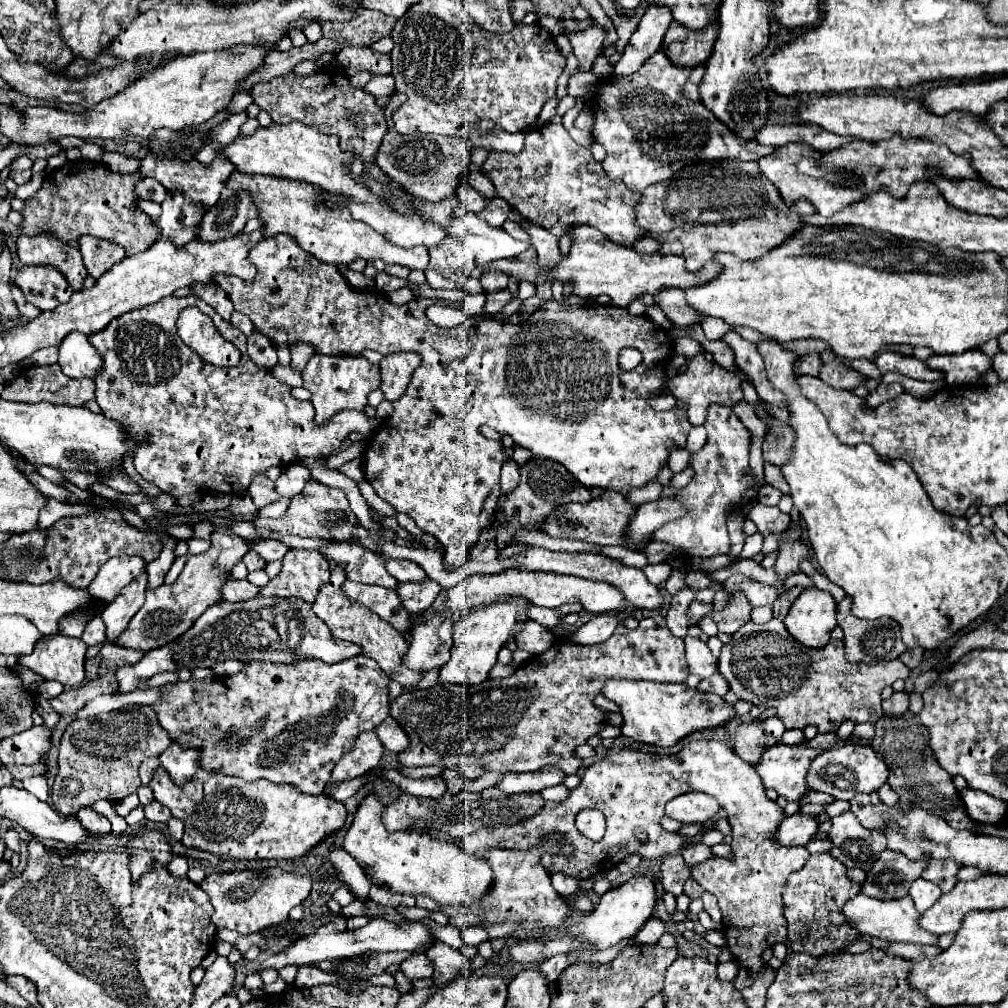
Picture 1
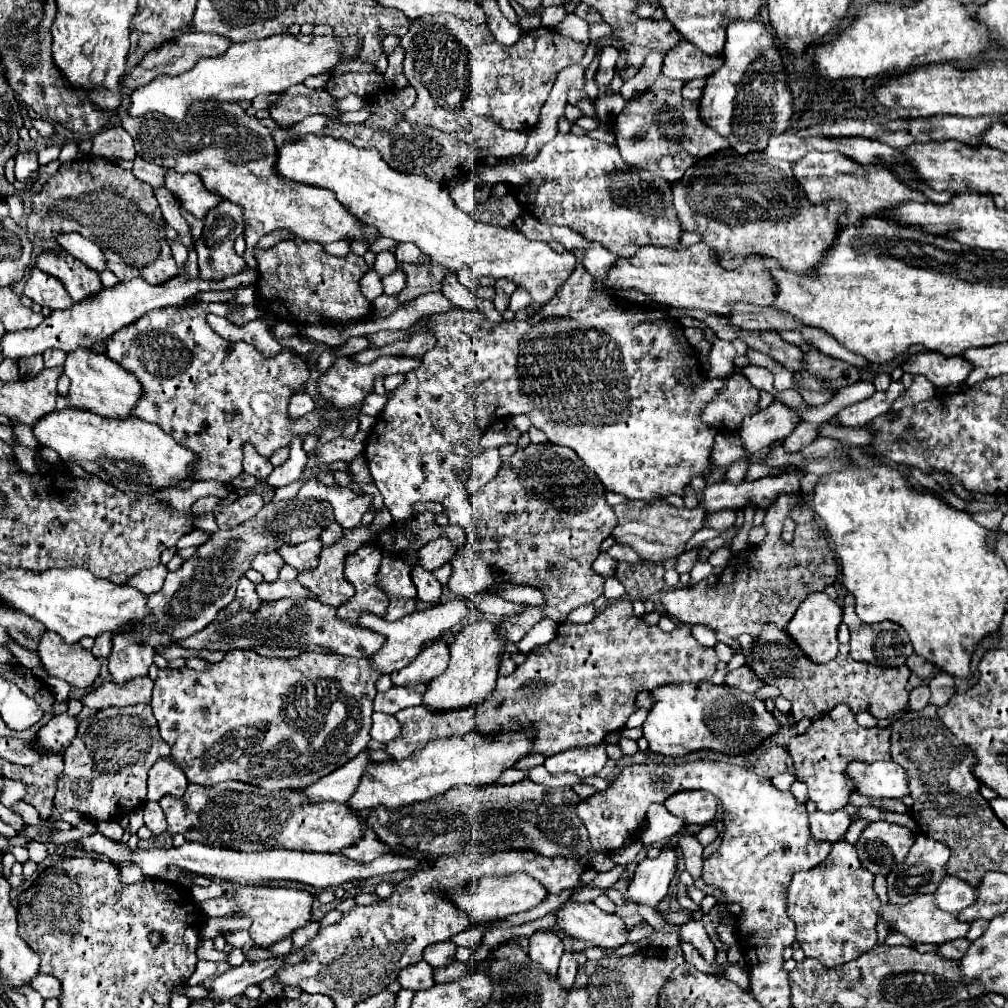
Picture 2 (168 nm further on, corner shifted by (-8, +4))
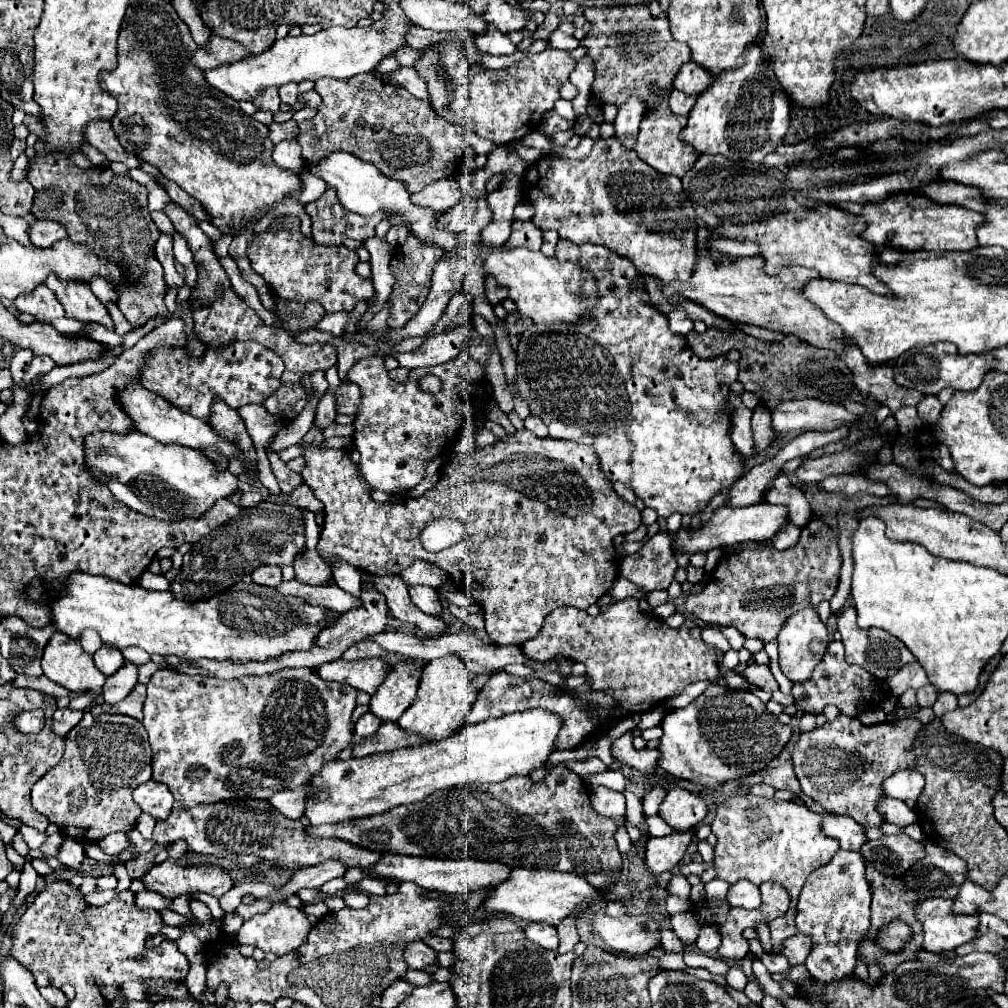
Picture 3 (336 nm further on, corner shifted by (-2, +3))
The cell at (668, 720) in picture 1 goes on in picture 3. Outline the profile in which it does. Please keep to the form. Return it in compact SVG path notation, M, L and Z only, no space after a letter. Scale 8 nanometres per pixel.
M709 685L685 709L675 709L667 713L661 723L661 729L663 729L663 737L659 747L661 751L659 767L669 775L673 775L675 779L695 781L709 789L765 769L767 763L773 761L783 751L783 747L789 743L793 735L793 727L783 725L775 715L771 715L759 697L747 691L731 691L725 685Z

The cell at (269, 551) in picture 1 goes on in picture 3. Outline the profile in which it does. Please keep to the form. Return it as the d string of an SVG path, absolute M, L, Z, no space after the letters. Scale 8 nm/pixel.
M303 551L295 563L293 569L297 573L297 581L307 585L327 585L331 581L331 567L327 565L317 551Z

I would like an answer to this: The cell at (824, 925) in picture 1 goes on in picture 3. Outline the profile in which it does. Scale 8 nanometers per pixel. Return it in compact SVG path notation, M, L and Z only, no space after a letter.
M837 851L825 867L813 871L799 897L797 929L813 939L813 949L805 961L811 977L823 985L853 975L857 963L857 943L871 925L871 891L865 879L865 859L857 851Z

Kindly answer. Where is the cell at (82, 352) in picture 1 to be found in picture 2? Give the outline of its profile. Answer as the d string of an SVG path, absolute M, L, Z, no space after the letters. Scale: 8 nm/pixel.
M93 348L87 350L75 350L67 354L65 360L65 374L71 380L69 396L58 396L57 410L63 410L67 406L77 406L91 410L101 416L111 418L131 418L131 410L135 408L139 396L141 396L141 384L135 378L135 374L127 372L117 362L111 362L103 352L95 352Z

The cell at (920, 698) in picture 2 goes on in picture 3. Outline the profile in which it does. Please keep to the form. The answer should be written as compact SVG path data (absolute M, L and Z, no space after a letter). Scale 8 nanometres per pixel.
M925 685L925 687L921 687L917 691L917 703L919 703L919 707L931 707L937 701L937 697L939 697L939 693L935 691L933 685Z

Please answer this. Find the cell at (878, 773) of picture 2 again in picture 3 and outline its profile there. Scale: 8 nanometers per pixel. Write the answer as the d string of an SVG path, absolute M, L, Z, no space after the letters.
M897 771L883 785L887 797L895 797L901 801L917 801L923 787L925 779L917 771Z

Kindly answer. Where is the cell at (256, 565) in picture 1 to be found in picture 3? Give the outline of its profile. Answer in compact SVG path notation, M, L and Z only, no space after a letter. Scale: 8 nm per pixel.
M265 565L265 567L257 567L257 571L251 573L251 579L253 579L253 583L257 583L257 585L277 587L277 585L283 581L281 575L283 575L283 573L281 573L281 567L269 567L269 565Z

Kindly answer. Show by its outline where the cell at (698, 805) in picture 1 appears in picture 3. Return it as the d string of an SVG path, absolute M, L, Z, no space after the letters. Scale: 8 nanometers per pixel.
M675 787L667 793L659 807L659 815L677 831L687 831L689 827L699 825L707 815L707 803L703 797L693 795L681 787Z

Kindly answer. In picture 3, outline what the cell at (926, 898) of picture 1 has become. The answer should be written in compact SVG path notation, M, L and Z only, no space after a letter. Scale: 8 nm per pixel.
M965 881L957 899L953 901L953 911L955 913L965 913L965 915L977 915L977 907L987 903L991 899L991 893L983 887L977 887L971 881Z

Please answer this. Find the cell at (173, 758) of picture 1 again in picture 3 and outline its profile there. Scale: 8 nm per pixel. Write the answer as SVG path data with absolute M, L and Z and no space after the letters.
M153 779L133 791L133 801L141 807L141 811L149 813L157 821L165 821L173 807L171 791L163 783L155 783Z

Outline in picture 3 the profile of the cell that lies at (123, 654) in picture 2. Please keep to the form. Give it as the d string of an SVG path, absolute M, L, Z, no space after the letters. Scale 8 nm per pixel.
M125 663L115 675L107 677L103 685L103 701L111 705L119 703L131 693L135 685L137 685L137 667L133 663Z

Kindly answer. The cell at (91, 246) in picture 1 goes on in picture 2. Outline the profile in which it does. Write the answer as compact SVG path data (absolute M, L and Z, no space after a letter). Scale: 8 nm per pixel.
M77 232L63 234L57 238L57 242L63 246L63 250L67 250L71 256L81 260L85 266L93 268L95 272L101 272L107 268L107 260L103 258L103 252L99 250L99 246L95 246L95 242L83 238L81 234Z

